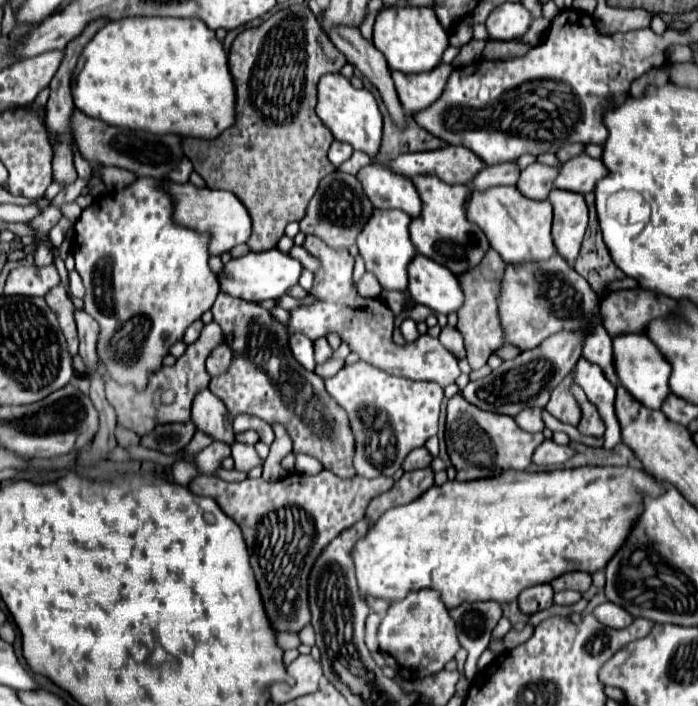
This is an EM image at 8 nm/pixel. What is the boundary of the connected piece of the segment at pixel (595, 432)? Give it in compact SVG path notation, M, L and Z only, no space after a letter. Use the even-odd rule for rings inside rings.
M572 385L570 391L572 391L574 399L578 401L578 405L580 405L580 409L582 409L582 419L580 419L580 423L578 423L578 431L580 431L582 435L590 435L590 437L598 437L598 439L604 437L604 429L606 429L606 427L604 427L598 411L596 411L596 407L586 399L584 391L582 391L578 385Z

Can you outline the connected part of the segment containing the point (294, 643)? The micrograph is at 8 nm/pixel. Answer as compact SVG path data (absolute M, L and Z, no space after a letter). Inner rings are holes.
M278 633L278 643L284 649L296 649L300 645L298 633Z

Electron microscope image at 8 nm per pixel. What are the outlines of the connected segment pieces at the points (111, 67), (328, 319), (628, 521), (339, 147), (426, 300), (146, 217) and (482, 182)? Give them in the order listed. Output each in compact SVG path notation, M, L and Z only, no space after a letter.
M126 17L118 21L106 23L94 37L92 41L84 47L76 71L74 71L74 81L72 81L72 95L74 95L74 105L84 113L94 119L102 119L110 125L116 127L130 127L134 131L150 131L154 135L188 135L188 137L200 137L200 139L214 139L222 131L226 131L230 125L236 121L236 91L234 91L234 81L228 69L228 55L222 47L222 43L216 39L216 33L206 27L200 19L178 19L178 17Z
M306 235L302 247L320 261L320 267L314 273L314 285L310 289L310 295L316 301L312 305L304 305L290 311L290 319L288 319L290 335L302 333L314 341L326 337L328 333L336 333L350 347L350 351L356 353L362 361L390 375L398 375L414 381L434 381L440 387L446 387L458 379L460 375L458 359L448 349L444 349L438 339L430 335L422 335L416 343L404 347L392 341L392 329L394 329L392 325L396 315L386 303L382 303L380 297L370 299L358 295L352 281L354 259L346 249L332 249L314 235Z
M578 467L578 469L556 469L556 471L546 471L546 473L526 473L526 471L504 471L496 477L488 479L476 479L476 481L446 481L440 487L430 487L422 497L408 505L400 505L394 509L388 509L374 527L368 529L366 537L360 539L352 551L352 559L356 565L356 577L358 577L358 587L362 597L366 593L374 597L384 597L390 601L400 601L404 599L410 591L418 591L424 587L432 587L442 593L444 605L448 609L454 609L462 603L474 603L474 601L498 601L498 603L510 603L514 601L520 591L540 585L540 583L552 583L558 575L564 575L568 571L586 571L586 573L596 573L606 567L606 563L616 555L618 547L624 545L628 539L636 519L642 515L644 509L644 497L652 495L658 497L664 493L664 487L660 481L652 479L646 471L642 469L632 469L632 467Z
M332 141L330 149L328 149L328 159L334 167L340 167L348 157L352 155L352 147L348 143L340 143L340 141Z
M420 253L414 255L408 267L408 293L416 303L444 315L458 311L458 305L462 305L464 299L456 275Z
M138 177L130 187L96 199L86 207L76 223L74 259L82 277L86 295L84 311L100 325L96 343L98 361L106 373L120 385L134 385L144 391L154 371L162 367L162 359L176 341L182 341L186 329L208 311L218 295L216 273L208 267L208 235L194 233L172 223L172 199L160 191L160 181Z
M504 161L498 165L490 165L478 173L478 177L472 181L474 189L488 189L494 185L516 185L520 177L520 169L516 161Z

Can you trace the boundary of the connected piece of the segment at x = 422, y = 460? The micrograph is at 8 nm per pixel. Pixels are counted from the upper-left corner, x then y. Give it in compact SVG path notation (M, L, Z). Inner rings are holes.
M420 447L420 449L414 449L408 459L402 463L402 469L404 471L414 471L414 469L426 469L430 467L432 463L432 455L428 453L426 447Z

